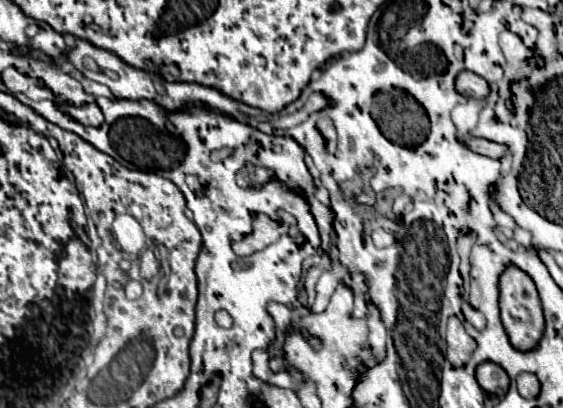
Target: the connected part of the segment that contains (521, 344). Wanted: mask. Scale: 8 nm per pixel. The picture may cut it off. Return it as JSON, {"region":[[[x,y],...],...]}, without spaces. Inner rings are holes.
{"region":[[[509,264],[505,266],[501,278],[499,278],[499,308],[501,308],[501,322],[505,326],[505,332],[511,340],[511,344],[517,350],[531,350],[543,336],[545,320],[543,320],[543,308],[541,300],[535,288],[535,282],[517,266]]]}

